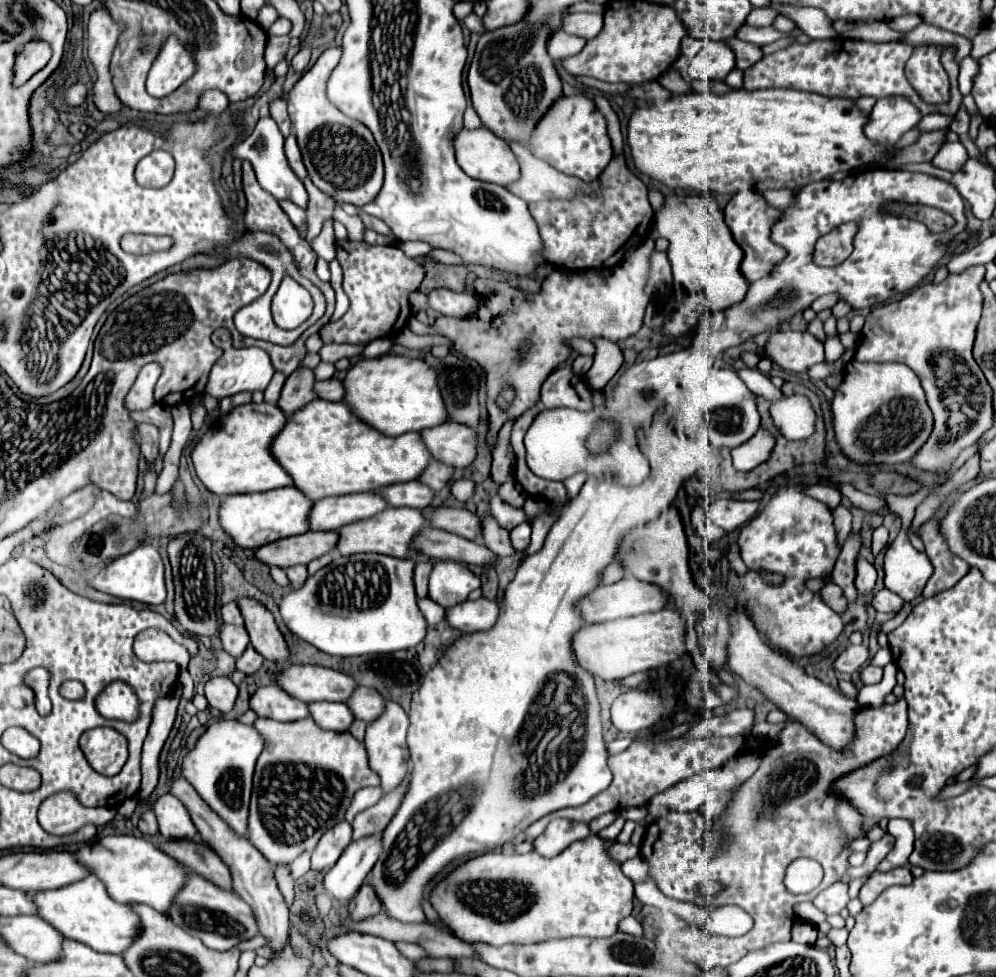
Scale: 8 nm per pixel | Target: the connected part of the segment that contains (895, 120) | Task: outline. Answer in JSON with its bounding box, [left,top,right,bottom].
[865,96,923,146]

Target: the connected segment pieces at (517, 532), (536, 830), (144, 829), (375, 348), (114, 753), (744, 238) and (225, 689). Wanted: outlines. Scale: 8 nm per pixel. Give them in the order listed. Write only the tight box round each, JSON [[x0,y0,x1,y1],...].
[[511,522,531,552],[525,738,745,838],[137,810,159,834],[363,338,393,358],[81,728,128,776],[725,190,785,282],[205,676,237,712]]

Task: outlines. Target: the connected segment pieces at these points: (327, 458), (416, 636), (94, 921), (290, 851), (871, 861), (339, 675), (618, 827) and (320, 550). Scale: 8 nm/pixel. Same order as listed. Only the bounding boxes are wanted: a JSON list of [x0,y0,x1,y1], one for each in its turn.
[[271,398,431,500],[279,554,427,656],[35,876,139,954],[249,718,379,864],[841,834,895,882],[277,664,357,704],[599,818,625,840],[255,532,337,566]]

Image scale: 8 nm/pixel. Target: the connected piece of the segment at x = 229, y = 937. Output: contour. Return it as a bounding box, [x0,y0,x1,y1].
[167,872,257,952]

